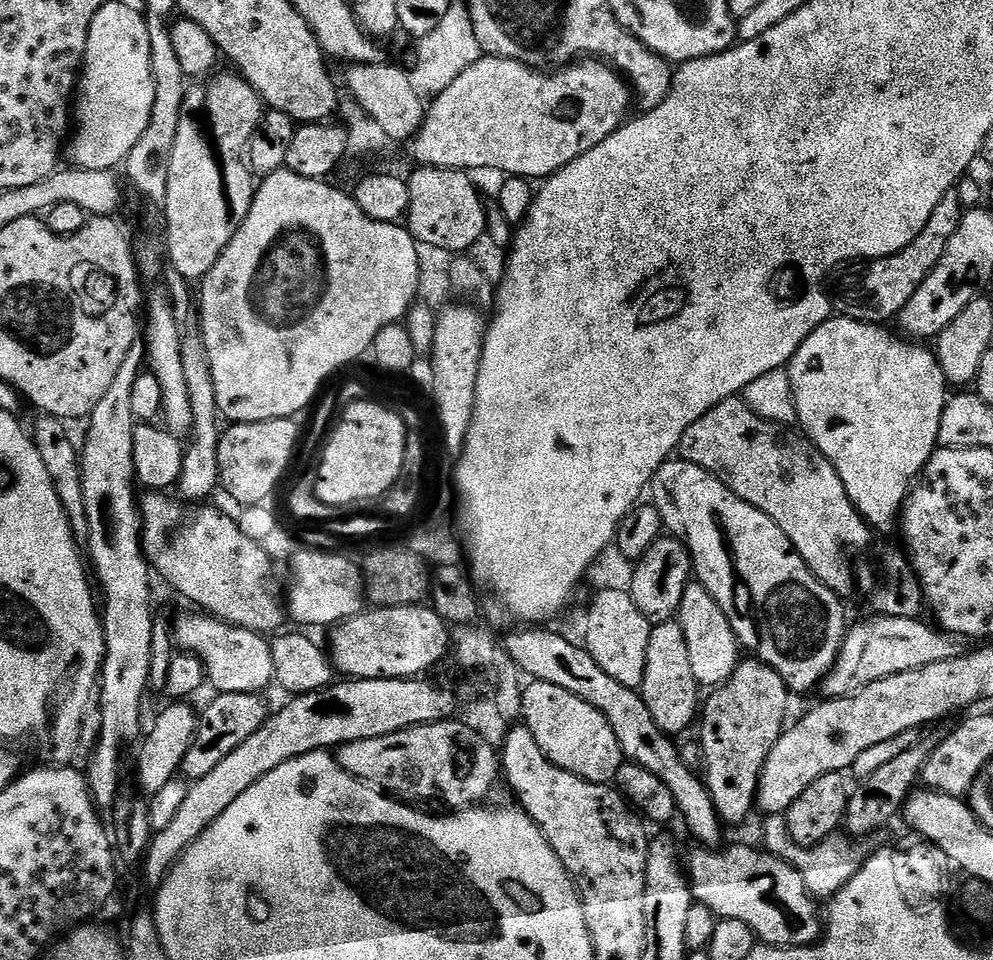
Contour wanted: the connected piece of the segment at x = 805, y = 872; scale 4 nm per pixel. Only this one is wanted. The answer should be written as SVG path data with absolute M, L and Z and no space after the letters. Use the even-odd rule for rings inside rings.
M783 815L768 816L765 821L763 847L772 855L782 858L787 864L794 866L798 870L798 874L802 874L811 896L839 897L840 891L858 874L864 864L866 852L856 845L859 843L855 839L849 838L847 835L830 836L813 848L799 848L794 841L788 839L788 821Z

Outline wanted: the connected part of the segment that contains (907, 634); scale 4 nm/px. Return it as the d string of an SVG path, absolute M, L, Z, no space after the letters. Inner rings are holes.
M879 614L873 617L873 620L864 620L853 628L851 625L845 631L844 644L840 648L838 658L824 678L822 692L825 692L825 697L852 696L882 678L934 666L934 662L950 662L950 658L965 655L965 641L961 637L943 631L931 623L923 624L923 619L911 620Z

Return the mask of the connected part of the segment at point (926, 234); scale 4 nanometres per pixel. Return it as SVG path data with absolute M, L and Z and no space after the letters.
M954 190L947 192L942 198L942 202L938 202L938 206L934 206L934 214L930 214L930 222L926 222L926 226L922 226L918 238L914 238L914 242L910 242L910 246L906 246L901 252L895 252L889 256L879 256L877 260L861 263L848 270L853 270L853 272L846 273L836 288L835 311L839 315L848 316L852 320L861 320L867 324L883 325L888 322L884 320L890 319L891 316L892 319L899 317L900 311L904 309L906 302L910 302L910 298L914 298L918 286L922 286L922 282L928 277L930 270L934 270L934 266L938 266L938 258L942 258L942 254L946 254L946 246L950 242L950 238L954 238L954 233L958 230L965 211L958 194Z

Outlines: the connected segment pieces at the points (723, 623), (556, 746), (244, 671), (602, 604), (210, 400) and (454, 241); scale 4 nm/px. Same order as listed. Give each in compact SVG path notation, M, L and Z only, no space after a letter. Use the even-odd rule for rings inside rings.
M689 583L686 594L682 594L678 622L682 626L682 634L686 634L690 667L694 670L697 684L704 690L715 690L725 684L742 659L742 649L726 614L722 614L722 606L710 598L700 583Z
M532 680L524 688L520 711L523 727L530 730L534 742L538 742L550 763L595 784L612 784L615 781L622 763L618 738L614 738L610 722L606 722L590 702L582 702L582 698L570 694L570 690L562 690L562 686Z
M204 614L180 616L174 623L174 644L179 651L197 656L204 664L206 680L216 687L217 693L263 693L264 687L274 680L274 658L271 643L261 633L235 628Z
M602 590L593 595L592 605L588 608L588 621L584 624L583 647L588 649L590 658L627 688L640 689L646 678L646 646L650 646L653 624L642 618L642 610L634 606L631 591Z
M199 331L183 337L182 367L186 373L186 387L190 389L190 407L194 413L194 422L190 433L190 441L184 449L184 465L178 485L188 500L204 500L212 491L217 491L220 482L218 470L218 442L222 431L222 417L218 406L218 394L214 388L214 374L210 370L210 354L206 352L204 337Z
M455 168L415 169L413 176L407 177L410 202L406 227L416 239L417 245L425 249L437 248L440 252L464 254L467 248L485 239L487 214L485 201L480 201L476 188L467 171ZM425 244L425 245L424 245Z

